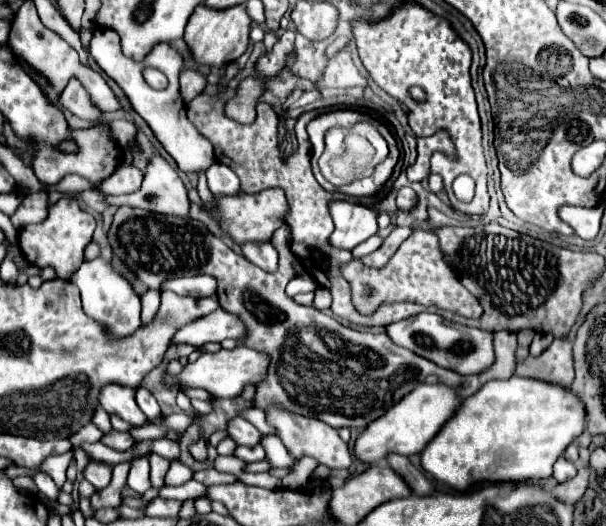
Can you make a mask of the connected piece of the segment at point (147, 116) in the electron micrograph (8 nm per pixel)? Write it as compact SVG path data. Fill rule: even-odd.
M97 28L89 45L89 54L93 57L101 70L113 78L119 88L125 92L129 98L133 110L149 124L157 140L163 144L163 148L175 158L179 170L183 172L197 172L197 170L207 170L215 162L213 146L211 142L197 132L197 128L185 118L185 102L179 94L179 72L183 66L181 54L177 54L169 44L157 44L149 58L145 62L133 62L131 58L125 58L119 46L119 38L115 32L109 29ZM145 68L157 68L163 74L167 74L169 84L165 90L153 90L145 80L143 80L143 70Z

